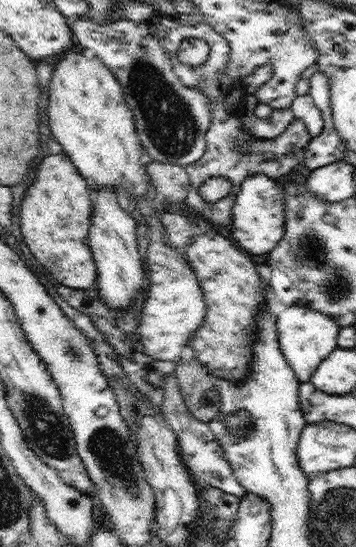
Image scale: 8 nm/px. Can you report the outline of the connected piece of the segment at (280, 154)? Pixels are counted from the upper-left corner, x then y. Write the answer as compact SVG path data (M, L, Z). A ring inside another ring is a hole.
M172 19L157 20L157 26L153 26L161 46L167 50L173 71L187 87L194 89L199 87L205 96L211 100L211 129L207 135L206 151L204 155L195 163L189 163L184 169L190 178L190 189L186 197L187 205L191 207L191 212L199 214L200 217L221 224L229 231L232 223L232 210L235 206L235 198L241 190L242 184L249 175L262 174L269 178L280 178L289 174L303 160L311 135L307 131L306 125L301 119L295 119L285 133L279 135L275 140L255 139L249 131L243 129L243 116L245 116L245 104L243 103L246 94L241 91L238 81L229 79L229 75L223 73L225 64L229 62L231 47L227 39L223 39L217 31L208 24L197 23L197 25L185 25ZM188 37L204 39L210 47L207 61L199 67L189 67L179 61L177 50L183 40ZM236 148L246 148L246 153ZM211 177L227 177L231 181L232 189L227 197L219 199L216 203L205 201L199 194L199 187Z

